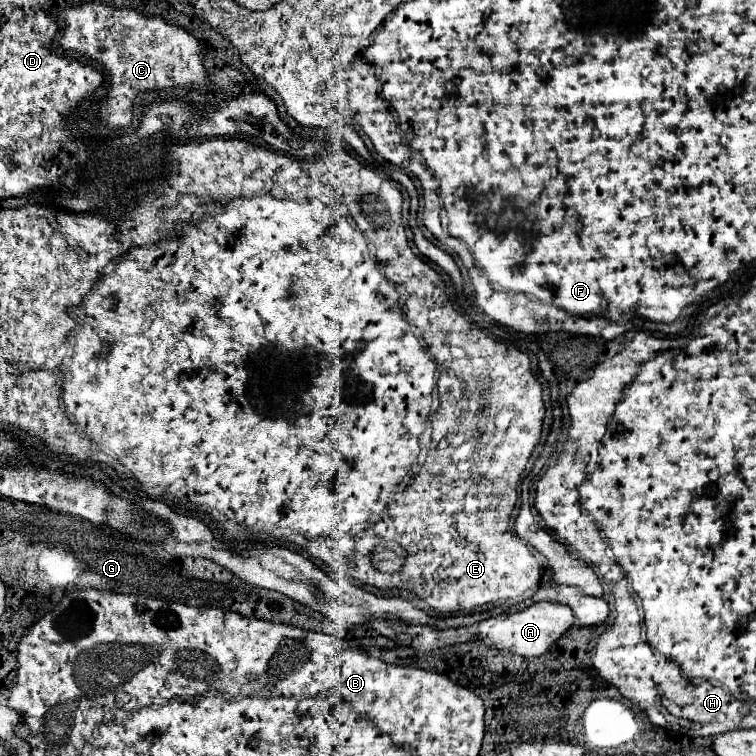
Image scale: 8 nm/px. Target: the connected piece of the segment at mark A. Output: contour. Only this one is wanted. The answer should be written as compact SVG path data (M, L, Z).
M535 603L523 611L511 613L511 615L497 615L491 617L489 621L483 621L477 625L477 635L481 639L481 633L485 635L483 639L497 649L521 655L521 657L539 657L547 653L567 629L575 625L575 617L567 605L561 603Z

